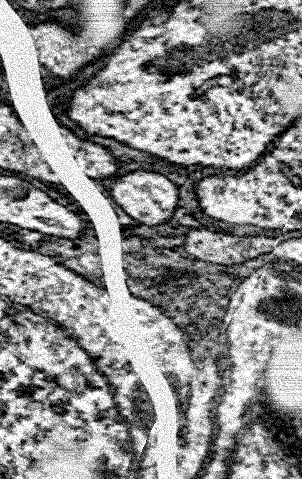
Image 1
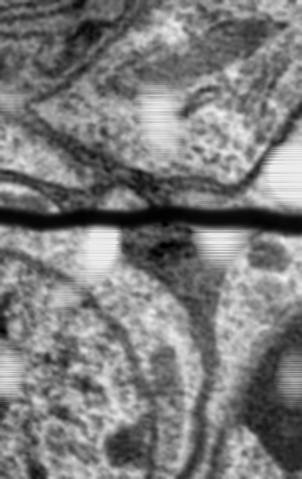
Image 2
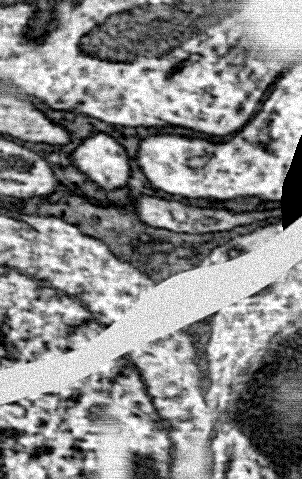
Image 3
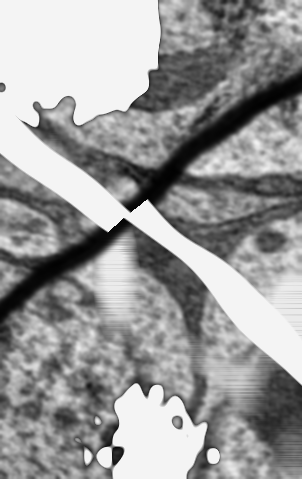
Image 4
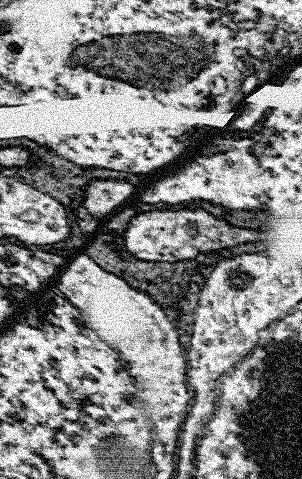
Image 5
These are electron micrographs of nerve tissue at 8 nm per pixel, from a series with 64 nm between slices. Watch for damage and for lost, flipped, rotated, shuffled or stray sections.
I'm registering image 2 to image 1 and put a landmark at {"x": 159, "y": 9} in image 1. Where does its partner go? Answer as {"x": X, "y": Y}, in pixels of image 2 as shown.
{"x": 153, "y": 14}

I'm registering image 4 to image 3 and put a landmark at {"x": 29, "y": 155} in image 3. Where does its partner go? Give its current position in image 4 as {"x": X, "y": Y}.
{"x": 40, "y": 214}

